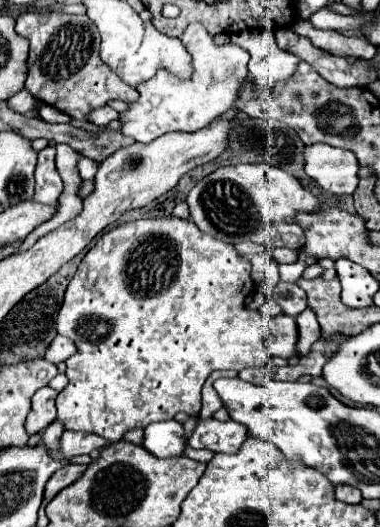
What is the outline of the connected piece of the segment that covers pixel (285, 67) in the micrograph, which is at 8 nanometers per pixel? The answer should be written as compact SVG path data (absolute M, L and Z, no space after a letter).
M249 29L231 35L231 43L249 51L249 75L255 81L255 95L265 95L277 81L285 81L297 69L297 55L277 47L275 35L267 29Z

